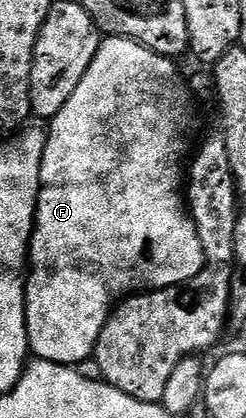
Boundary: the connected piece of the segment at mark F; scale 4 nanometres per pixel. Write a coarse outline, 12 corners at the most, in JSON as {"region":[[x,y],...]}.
{"region":[[103,37],[49,123],[34,358],[206,263],[175,59]]}

